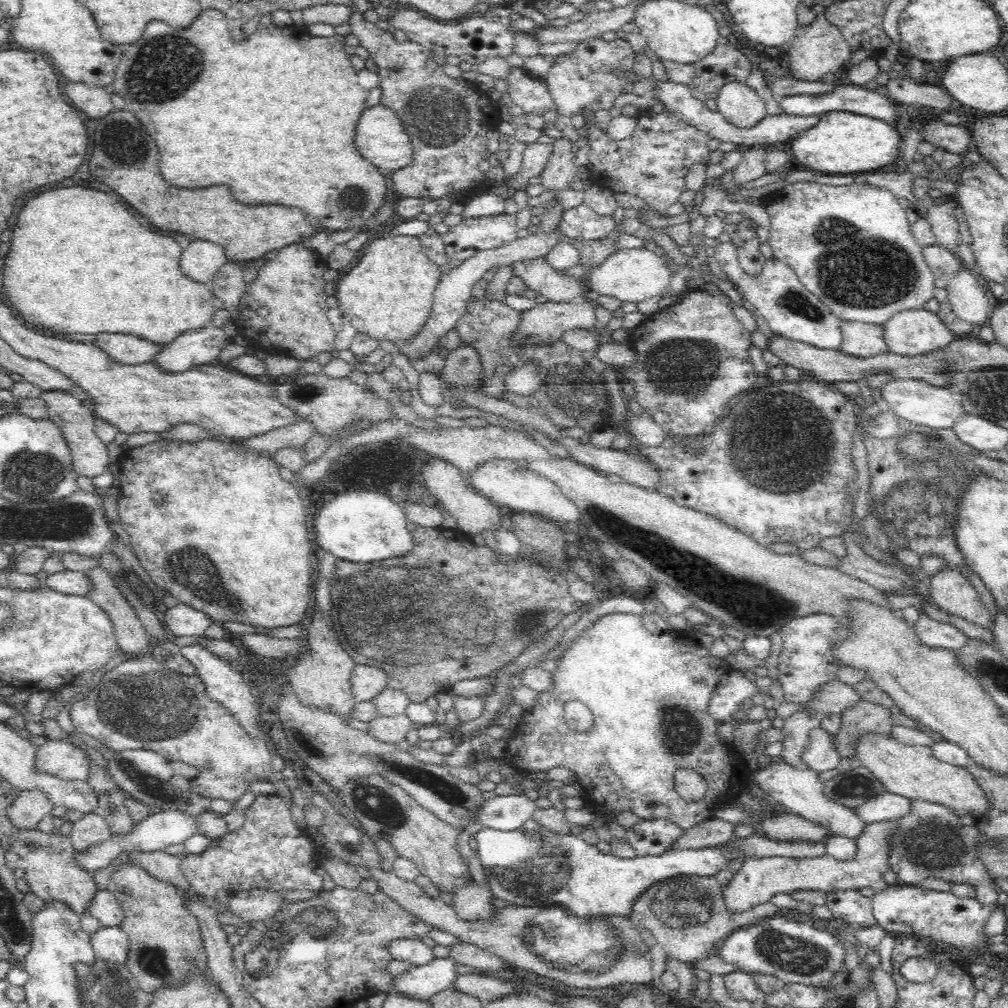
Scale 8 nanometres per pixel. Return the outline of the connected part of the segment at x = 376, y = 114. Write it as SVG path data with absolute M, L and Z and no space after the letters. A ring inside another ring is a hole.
M382 103L372 107L366 106L362 112L356 128L356 148L381 172L401 169L413 159L413 146L401 118Z

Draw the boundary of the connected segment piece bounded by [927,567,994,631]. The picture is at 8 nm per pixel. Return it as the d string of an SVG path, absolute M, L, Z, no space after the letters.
M944 567L930 575L927 590L931 603L936 604L940 610L965 618L982 628L994 630L994 616L990 615L980 594L958 568L952 570Z

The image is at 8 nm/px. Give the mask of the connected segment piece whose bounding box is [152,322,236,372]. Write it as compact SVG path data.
M212 322L198 330L190 330L166 345L154 358L160 368L170 372L188 370L194 364L209 364L228 344L236 339L226 335L223 328Z

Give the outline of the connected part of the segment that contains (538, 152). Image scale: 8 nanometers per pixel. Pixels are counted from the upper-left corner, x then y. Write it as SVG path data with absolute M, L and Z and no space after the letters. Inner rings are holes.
M536 141L528 144L523 152L521 169L512 176L512 180L507 179L506 184L515 190L524 189L528 186L528 180L530 180L530 178L541 174L552 153L553 143L546 144Z

